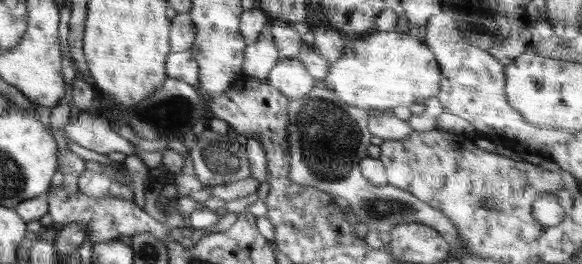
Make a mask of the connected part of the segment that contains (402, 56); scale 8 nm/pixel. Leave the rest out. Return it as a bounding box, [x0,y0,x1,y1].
[319,32,441,112]

